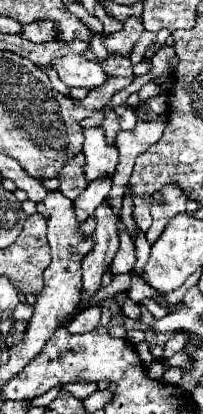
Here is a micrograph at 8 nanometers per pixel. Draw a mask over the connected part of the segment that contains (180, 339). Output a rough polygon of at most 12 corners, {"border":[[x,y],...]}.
{"border":[[172,333],[162,359],[170,359],[186,345],[184,333]]}

